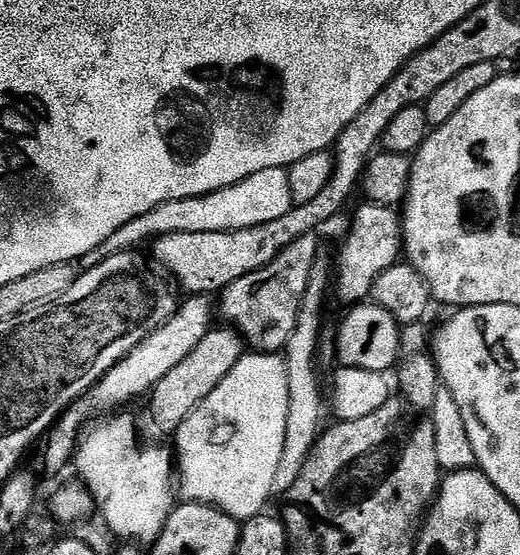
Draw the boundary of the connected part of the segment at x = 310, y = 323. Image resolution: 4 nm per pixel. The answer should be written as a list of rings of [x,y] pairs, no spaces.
[[[325,244],[318,245],[317,259],[311,264],[311,276],[307,280],[307,292],[303,292],[299,316],[295,320],[295,332],[291,332],[283,351],[289,403],[287,404],[287,432],[283,440],[282,459],[279,460],[272,484],[272,492],[275,496],[288,495],[291,485],[298,480],[303,464],[309,459],[309,454],[323,430],[323,425],[321,426],[321,378],[317,375],[317,366],[319,367],[319,351],[323,337],[321,320],[325,314],[325,293],[328,290],[330,293],[334,270],[335,264],[334,261],[332,263],[329,260],[328,248]]]

